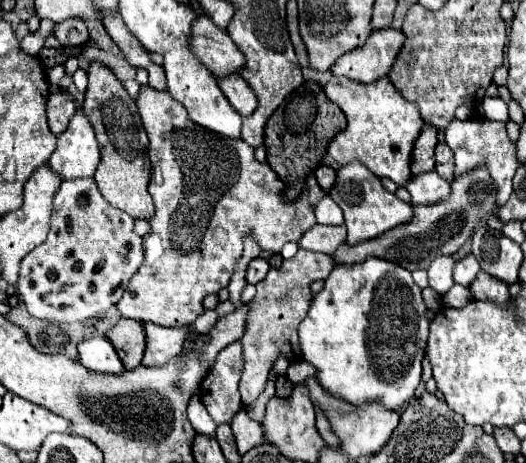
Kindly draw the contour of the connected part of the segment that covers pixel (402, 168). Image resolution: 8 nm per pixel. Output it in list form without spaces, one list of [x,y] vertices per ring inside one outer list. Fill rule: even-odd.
[[[332,77],[326,85],[324,85],[324,93],[326,97],[330,97],[332,103],[336,103],[346,119],[348,125],[342,133],[338,133],[328,147],[328,155],[340,165],[348,165],[352,161],[360,161],[362,165],[366,165],[376,177],[388,177],[392,179],[396,185],[406,185],[406,181],[410,179],[410,155],[412,155],[412,147],[414,141],[420,137],[422,131],[422,119],[418,113],[418,107],[410,101],[406,101],[390,83],[388,77],[382,77],[378,81],[372,83],[358,83],[358,81],[350,81],[346,77]]]

